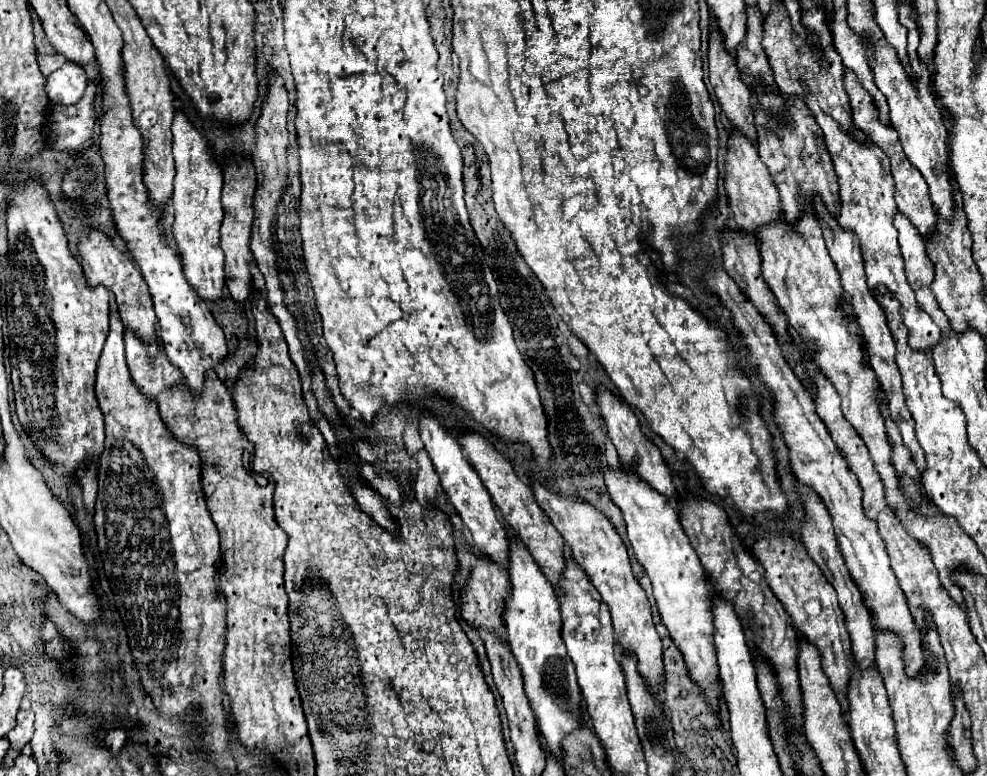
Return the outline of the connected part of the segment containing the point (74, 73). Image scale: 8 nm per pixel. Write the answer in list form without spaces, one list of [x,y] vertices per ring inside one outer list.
[[[64,62],[56,72],[52,72],[46,78],[46,96],[50,102],[54,104],[76,104],[84,90],[86,90],[86,76],[82,66],[72,64],[72,62]]]

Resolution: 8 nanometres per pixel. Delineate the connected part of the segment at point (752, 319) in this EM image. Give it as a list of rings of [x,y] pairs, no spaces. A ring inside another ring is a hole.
[[[724,268],[716,270],[706,278],[706,286],[710,292],[714,292],[724,306],[728,306],[732,314],[734,328],[740,332],[744,342],[748,344],[752,352],[752,362],[758,366],[762,380],[766,386],[772,388],[776,396],[774,404],[774,416],[776,422],[784,434],[784,440],[790,448],[790,460],[792,470],[800,484],[812,488],[818,492],[818,496],[824,500],[832,524],[834,524],[834,536],[840,546],[840,552],[844,556],[846,568],[858,586],[864,606],[872,614],[872,626],[876,630],[886,630],[896,634],[902,640],[902,660],[906,664],[906,674],[910,678],[922,678],[924,670],[924,652],[920,642],[920,630],[916,628],[908,606],[904,592],[898,584],[898,578],[894,576],[894,570],[890,568],[890,558],[884,548],[884,540],[878,534],[876,520],[868,518],[862,510],[862,492],[860,484],[856,484],[856,476],[852,476],[852,470],[848,468],[848,462],[844,460],[842,452],[836,448],[834,440],[828,436],[828,430],[820,416],[816,416],[816,408],[812,402],[810,392],[800,384],[800,380],[794,376],[792,368],[782,356],[782,350],[774,338],[774,332],[768,324],[764,324],[764,318],[760,312],[746,300],[746,296],[738,290],[736,282],[724,272]]]

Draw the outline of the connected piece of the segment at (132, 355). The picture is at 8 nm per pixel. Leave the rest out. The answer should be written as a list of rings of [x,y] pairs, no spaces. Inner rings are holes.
[[[124,334],[126,342],[126,362],[132,376],[134,386],[148,398],[156,400],[164,390],[172,386],[180,386],[184,378],[180,376],[180,370],[176,370],[170,360],[162,352],[162,344],[158,344],[158,352],[154,356],[154,362],[148,360],[148,348],[132,334]]]

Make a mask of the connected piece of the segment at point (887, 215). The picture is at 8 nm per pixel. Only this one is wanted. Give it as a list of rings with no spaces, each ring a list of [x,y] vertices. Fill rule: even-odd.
[[[808,96],[806,102],[808,102],[810,112],[816,116],[818,126],[824,132],[824,142],[826,142],[826,148],[834,162],[836,176],[838,176],[842,208],[840,208],[836,220],[846,232],[852,232],[860,240],[862,258],[864,258],[866,276],[868,276],[868,288],[870,288],[870,292],[874,292],[878,288],[878,284],[884,284],[900,300],[904,324],[910,330],[908,346],[914,350],[930,352],[936,344],[940,344],[942,332],[930,320],[930,316],[916,306],[914,292],[904,276],[904,260],[902,260],[902,254],[898,248],[898,232],[892,224],[892,218],[898,214],[898,208],[894,202],[894,180],[892,180],[892,172],[890,172],[890,160],[860,130],[858,130],[858,134],[860,134],[862,144],[858,144],[854,138],[844,134],[828,114],[820,112],[820,106],[814,96]]]

